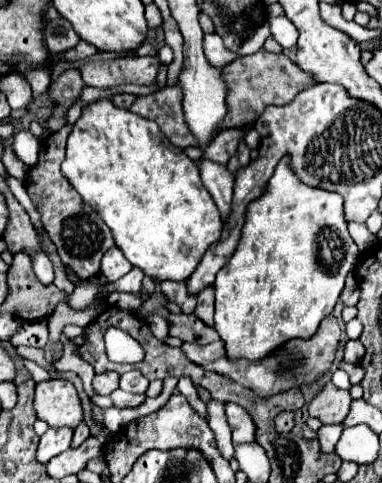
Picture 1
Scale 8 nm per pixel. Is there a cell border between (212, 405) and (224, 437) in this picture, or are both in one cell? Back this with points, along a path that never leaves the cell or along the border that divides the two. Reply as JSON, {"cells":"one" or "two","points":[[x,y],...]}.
{"cells":"one","points":[[220,421]]}

